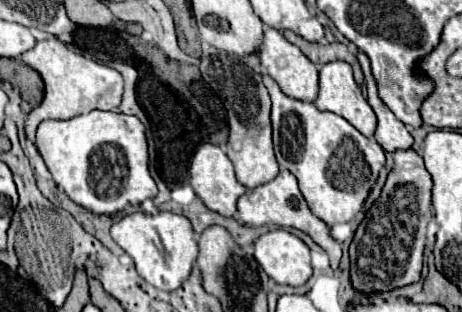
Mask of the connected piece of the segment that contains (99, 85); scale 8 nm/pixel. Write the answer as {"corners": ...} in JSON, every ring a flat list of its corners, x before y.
{"corners":[[59,39,37,41,33,49,21,55,21,61,33,67,45,83,43,101,25,119,25,135,31,141,35,141,35,129,43,119,71,119,75,115,81,115,83,111,91,111,91,109,109,111,121,103,123,77,119,75,119,71,71,51]]}

